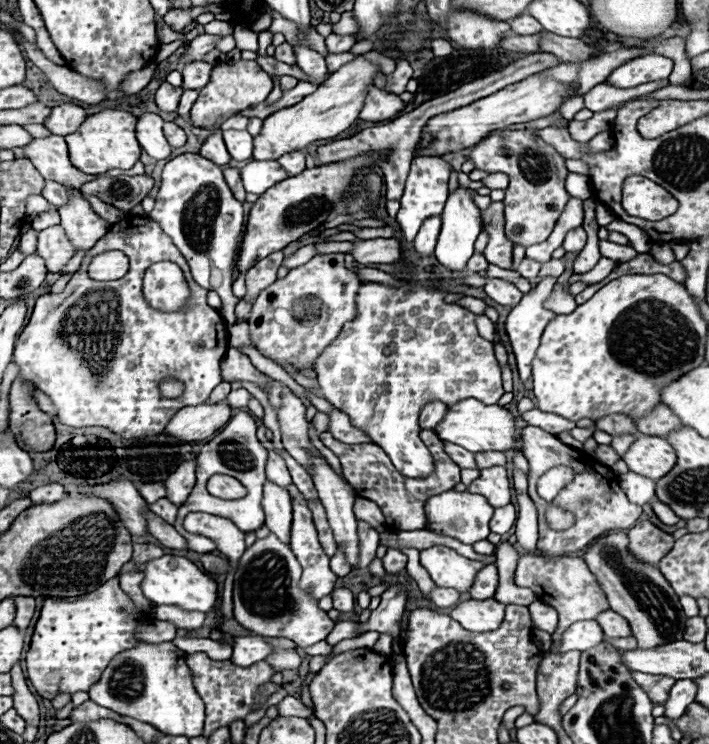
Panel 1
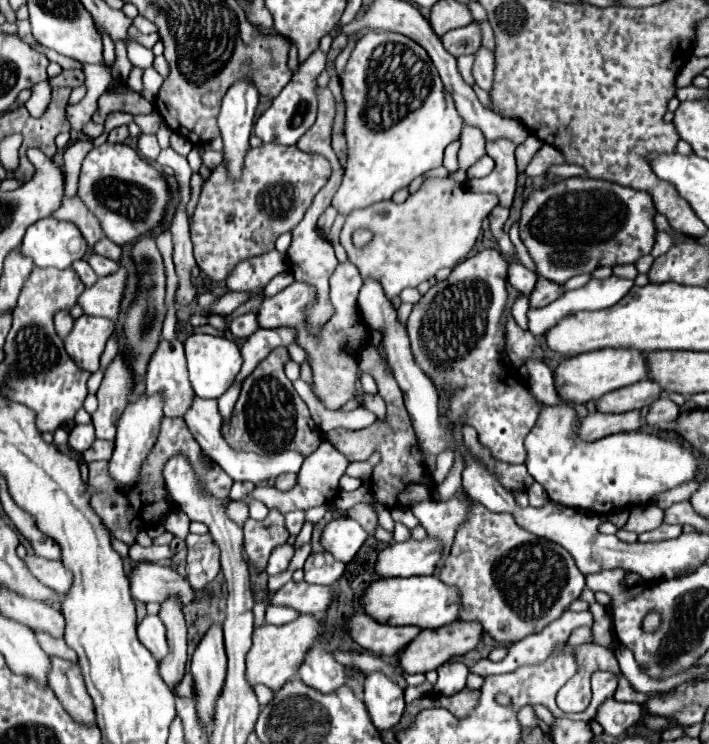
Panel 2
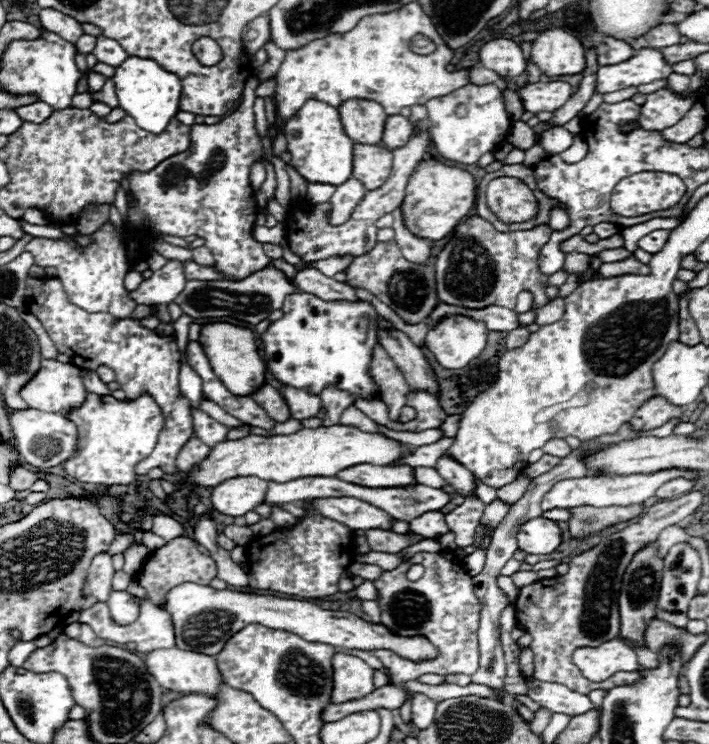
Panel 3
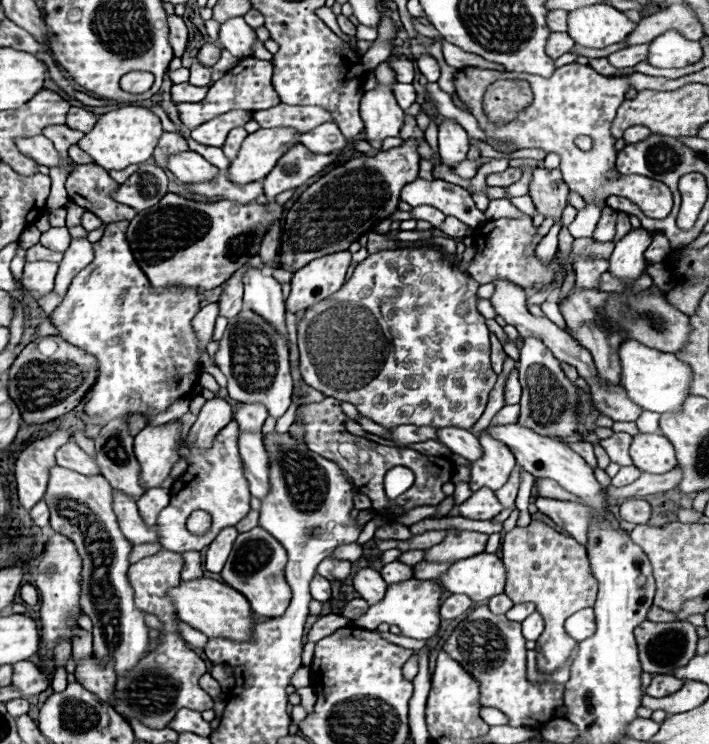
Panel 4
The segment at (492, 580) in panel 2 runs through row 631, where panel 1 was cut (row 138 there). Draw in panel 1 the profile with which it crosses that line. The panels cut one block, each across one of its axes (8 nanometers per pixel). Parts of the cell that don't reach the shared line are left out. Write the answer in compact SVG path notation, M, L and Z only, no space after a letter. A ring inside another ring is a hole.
M502 130L492 132L484 140L472 146L468 160L476 170L504 172L510 178L510 186L504 196L504 232L514 246L532 246L548 240L560 214L564 212L570 194L566 192L566 164L564 158L532 130Z

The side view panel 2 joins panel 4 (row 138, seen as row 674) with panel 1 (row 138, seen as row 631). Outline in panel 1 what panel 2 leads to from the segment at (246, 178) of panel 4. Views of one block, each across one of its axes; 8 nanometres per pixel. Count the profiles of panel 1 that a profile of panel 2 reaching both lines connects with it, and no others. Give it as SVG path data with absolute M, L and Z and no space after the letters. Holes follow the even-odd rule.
M360 54L352 62L340 66L334 74L330 74L328 80L322 82L318 90L308 94L302 102L270 114L264 120L260 136L254 138L252 160L278 160L286 152L302 150L316 140L336 138L338 134L348 130L358 120L358 112L364 106L368 88L374 86L374 76L380 72L382 70L378 64L370 62Z

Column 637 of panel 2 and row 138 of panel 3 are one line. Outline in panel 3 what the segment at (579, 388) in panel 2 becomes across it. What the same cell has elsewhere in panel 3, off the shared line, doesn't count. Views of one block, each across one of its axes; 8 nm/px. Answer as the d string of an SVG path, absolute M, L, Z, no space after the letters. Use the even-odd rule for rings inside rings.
M348 100L340 108L340 120L348 138L360 144L380 144L388 114L372 100Z

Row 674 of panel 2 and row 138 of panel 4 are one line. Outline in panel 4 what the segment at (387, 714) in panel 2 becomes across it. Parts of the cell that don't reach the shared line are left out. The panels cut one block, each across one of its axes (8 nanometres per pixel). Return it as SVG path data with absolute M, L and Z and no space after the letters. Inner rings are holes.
M378 64L374 74L378 80L378 88L364 92L364 98L360 102L360 116L364 120L364 132L368 142L374 148L380 148L384 138L400 134L400 128L404 124L404 112L396 104L396 98L390 90L390 86L396 82L390 64Z

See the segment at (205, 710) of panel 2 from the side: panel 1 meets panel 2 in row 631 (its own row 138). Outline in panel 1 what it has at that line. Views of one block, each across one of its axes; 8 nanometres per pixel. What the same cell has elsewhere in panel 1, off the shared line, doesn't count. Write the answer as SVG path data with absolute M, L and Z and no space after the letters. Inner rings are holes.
M216 130L216 134L212 134L204 144L202 144L202 150L200 150L200 156L212 160L214 164L218 166L226 166L230 162L230 156L226 152L226 146L222 142L222 132Z

